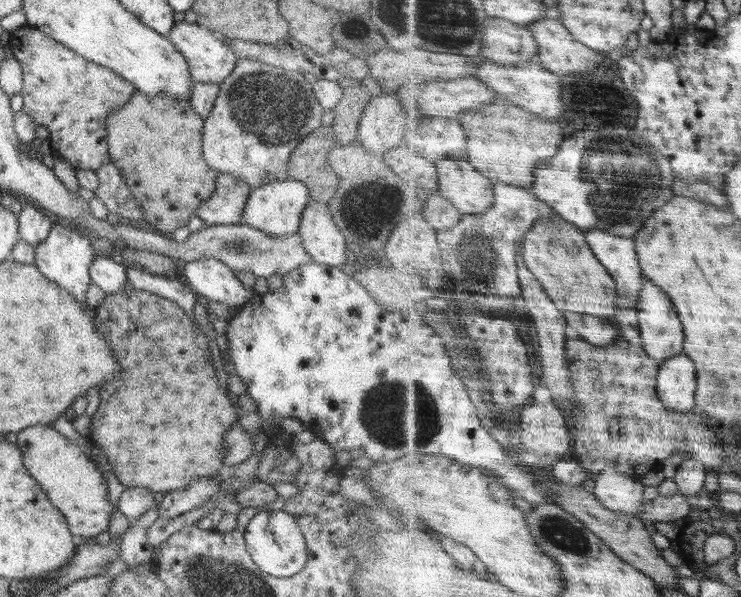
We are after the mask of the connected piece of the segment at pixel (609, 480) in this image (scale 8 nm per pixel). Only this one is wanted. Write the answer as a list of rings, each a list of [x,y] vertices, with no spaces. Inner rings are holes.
[[[612,468],[595,476],[594,480],[594,493],[606,507],[633,515],[644,512],[646,486],[642,484],[641,479]]]

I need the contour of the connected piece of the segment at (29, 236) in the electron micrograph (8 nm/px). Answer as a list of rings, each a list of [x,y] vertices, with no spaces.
[[[24,201],[22,210],[18,216],[19,234],[21,240],[32,246],[46,240],[54,219],[33,204]]]

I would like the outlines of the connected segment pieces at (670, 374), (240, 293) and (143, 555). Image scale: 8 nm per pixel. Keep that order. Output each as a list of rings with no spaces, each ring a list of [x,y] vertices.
[[[680,354],[661,364],[659,397],[672,411],[690,412],[697,408],[698,370],[688,354]]]
[[[200,258],[200,260],[186,262],[184,276],[186,276],[191,290],[207,304],[220,303],[227,307],[234,306],[239,309],[256,296],[256,292],[251,288],[246,288],[234,275],[232,269],[216,258]]]
[[[152,508],[133,520],[131,529],[122,534],[120,540],[120,560],[128,566],[139,566],[150,563],[154,546],[146,536],[148,528],[159,517],[157,508]]]

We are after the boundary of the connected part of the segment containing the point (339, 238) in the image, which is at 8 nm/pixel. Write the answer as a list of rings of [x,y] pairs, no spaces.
[[[311,201],[304,208],[304,212],[300,217],[302,217],[302,220],[300,220],[297,232],[302,237],[304,250],[312,256],[312,260],[318,264],[324,264],[324,266],[342,267],[342,264],[346,262],[346,251],[350,246],[346,242],[344,234],[336,227],[336,223],[334,223],[334,219],[330,214],[330,209],[328,209],[328,204]]]

